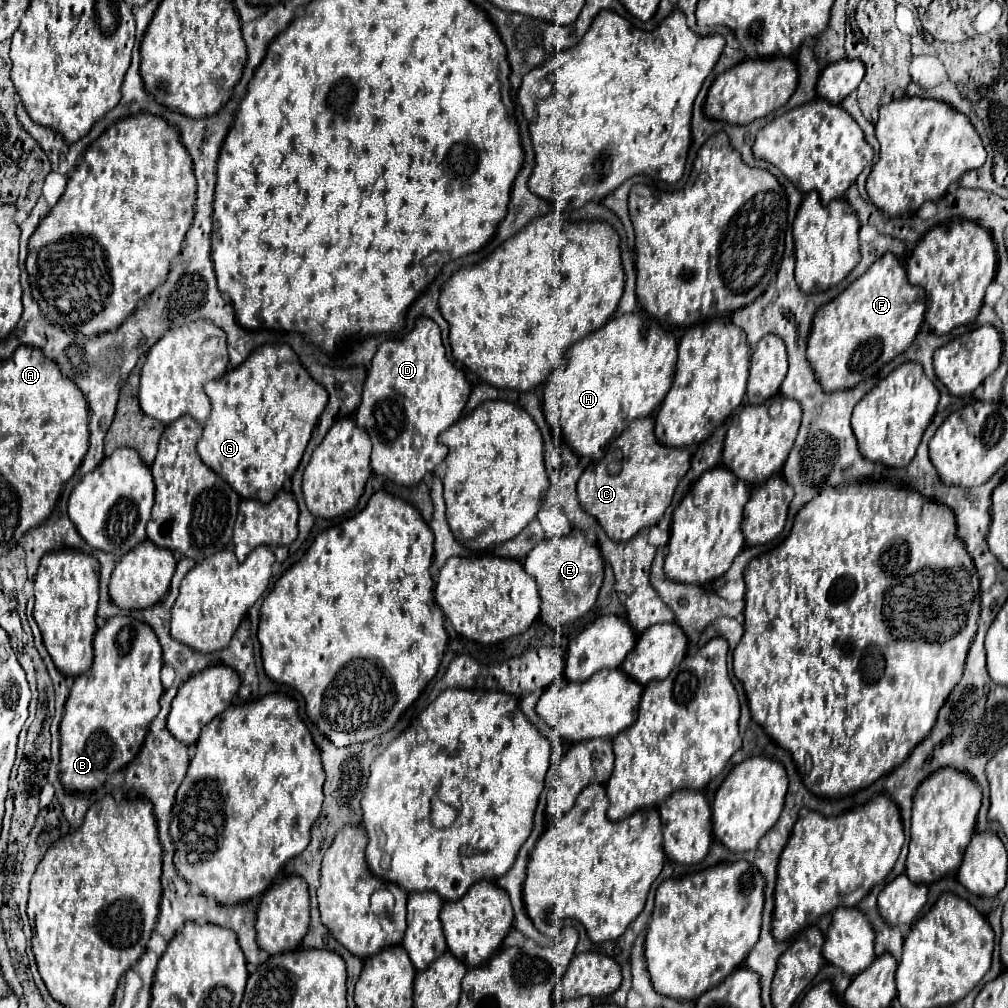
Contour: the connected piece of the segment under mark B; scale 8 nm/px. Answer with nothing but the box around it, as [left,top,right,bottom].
[60,616,164,792]

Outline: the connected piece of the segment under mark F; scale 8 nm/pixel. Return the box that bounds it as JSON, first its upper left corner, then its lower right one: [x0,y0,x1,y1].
[806,252,926,392]

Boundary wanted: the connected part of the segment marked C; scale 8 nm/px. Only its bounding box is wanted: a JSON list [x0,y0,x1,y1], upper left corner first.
[578,418,690,542]

